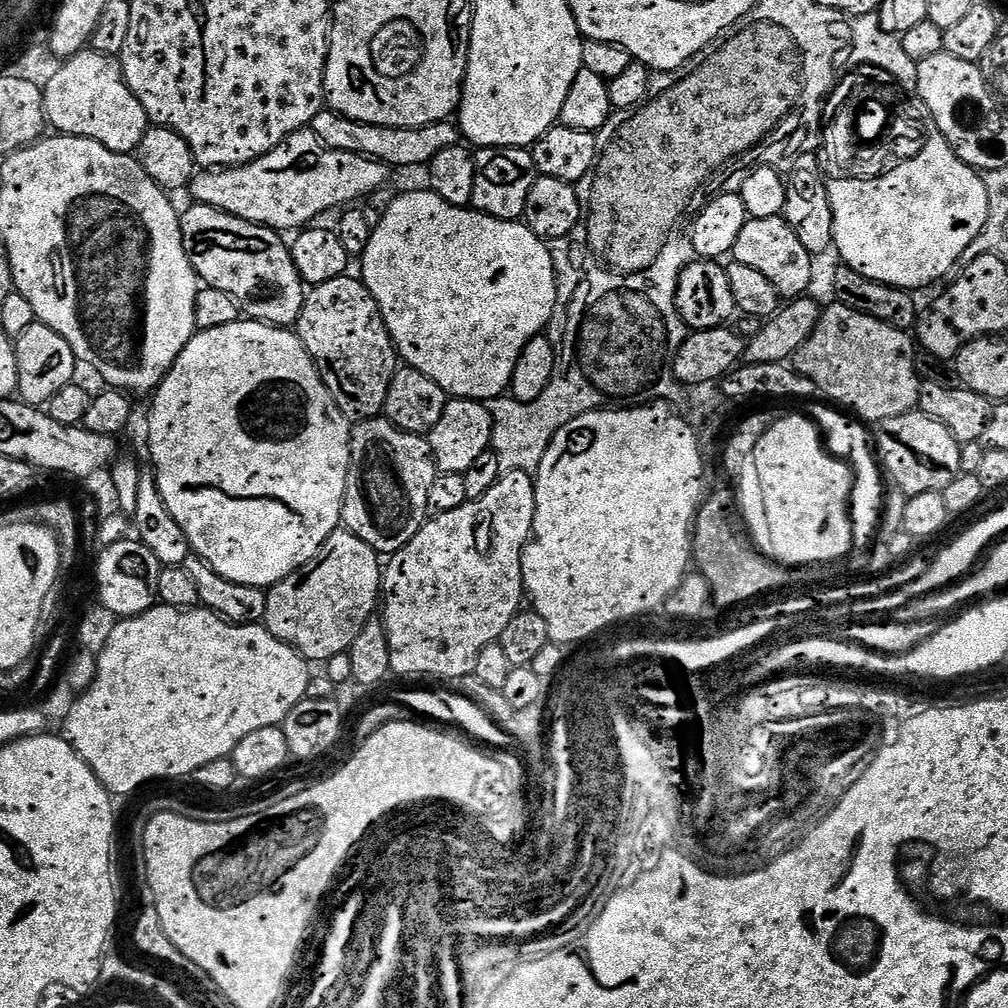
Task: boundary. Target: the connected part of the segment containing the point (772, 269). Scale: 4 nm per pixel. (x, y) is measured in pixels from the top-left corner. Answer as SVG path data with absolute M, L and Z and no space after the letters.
M783 215L748 219L746 226L742 226L742 234L738 234L738 242L734 242L730 256L735 263L750 266L758 270L758 274L770 278L781 297L799 298L809 291L808 287L812 284L813 253L808 252L802 242L798 242L798 234L794 234Z

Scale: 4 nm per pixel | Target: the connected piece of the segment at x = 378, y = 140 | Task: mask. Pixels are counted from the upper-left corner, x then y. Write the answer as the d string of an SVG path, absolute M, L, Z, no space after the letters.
M325 110L320 112L310 125L310 131L330 150L342 150L350 154L370 156L373 160L388 165L389 169L420 168L423 169L442 150L461 143L462 133L451 119L443 120L421 128L395 128L378 126L346 118L340 112Z

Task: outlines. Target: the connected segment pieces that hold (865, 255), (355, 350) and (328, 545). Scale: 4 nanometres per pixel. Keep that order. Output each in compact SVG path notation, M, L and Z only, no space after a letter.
M936 131L928 149L911 163L905 164L899 171L893 172L891 176L877 175L874 180L865 178L863 180L845 180L843 178L832 178L827 181L828 197L830 198L830 206L832 207L832 217L834 218L834 230L832 231L832 242L835 251L840 251L840 256L847 267L852 268L858 274L862 274L866 278L870 278L874 282L882 282L889 284L895 288L907 288L909 290L917 290L916 288L924 288L927 284L932 284L935 280L940 280L952 267L960 264L960 259L965 250L970 246L970 242L974 242L974 238L978 238L978 234L982 234L982 230L988 221L988 195L986 194L986 186L984 185L983 175L978 174L977 169L972 168L966 162L962 162L958 158L958 154L946 142L943 134Z
M345 274L330 282L315 285L304 297L304 305L300 317L296 319L294 331L304 343L305 350L311 354L316 369L320 371L328 393L336 399L337 406L352 418L376 418L384 411L386 394L398 367L398 353L386 330L378 302L374 302L363 279L353 276Z
M337 530L330 534L330 538L326 538L319 554L305 568L299 568L282 582L267 589L267 594L263 627L274 634L274 638L299 652L305 660L326 662L338 654L348 652L354 638L358 638L360 631L373 619L375 612L372 611L375 608L377 611L382 600L382 560L370 545L362 542L362 538L347 530Z

